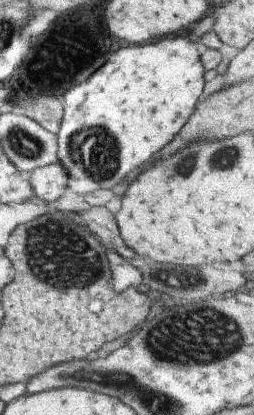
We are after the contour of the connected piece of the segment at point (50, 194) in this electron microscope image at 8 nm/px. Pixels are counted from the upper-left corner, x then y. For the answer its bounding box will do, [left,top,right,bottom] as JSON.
[29,163,67,202]

